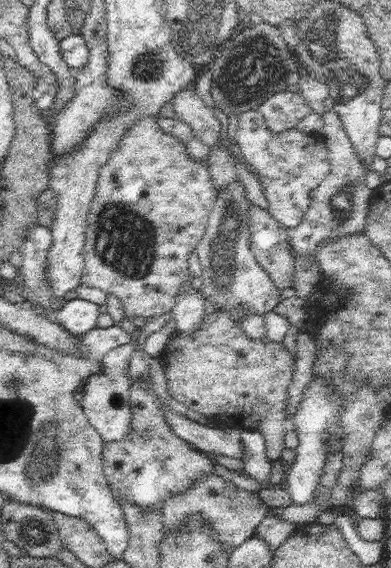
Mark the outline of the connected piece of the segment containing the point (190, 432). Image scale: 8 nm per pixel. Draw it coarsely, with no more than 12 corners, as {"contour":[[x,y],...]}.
{"contour":[[164,404],[176,437],[209,455],[243,457],[240,430],[204,426]]}

